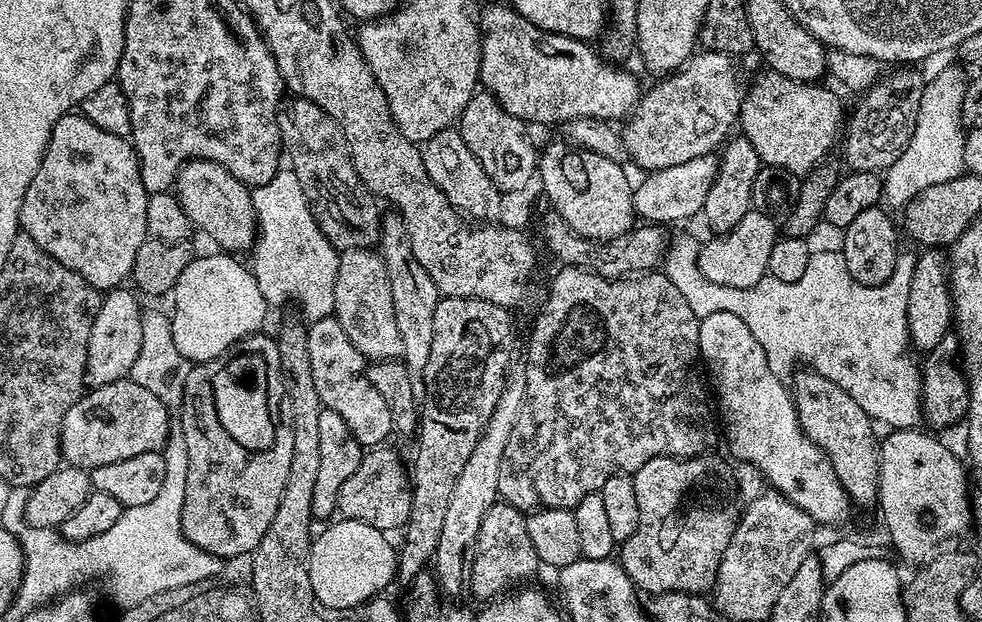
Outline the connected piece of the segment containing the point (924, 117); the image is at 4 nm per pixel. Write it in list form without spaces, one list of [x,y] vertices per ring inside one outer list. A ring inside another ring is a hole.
[[[944,68],[924,86],[914,134],[902,150],[902,158],[894,162],[882,176],[882,196],[889,209],[903,209],[926,186],[946,182],[950,178],[965,175],[964,138],[965,129],[960,119],[960,107],[966,87],[966,75],[960,68]]]

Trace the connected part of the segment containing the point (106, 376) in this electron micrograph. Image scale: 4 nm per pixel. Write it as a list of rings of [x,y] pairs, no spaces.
[[[128,286],[113,288],[103,293],[100,309],[94,318],[94,326],[90,326],[90,338],[88,339],[86,380],[89,385],[101,388],[131,377],[134,361],[138,358],[138,350],[142,350],[144,312],[142,307],[140,308],[139,299],[141,300],[141,297]]]

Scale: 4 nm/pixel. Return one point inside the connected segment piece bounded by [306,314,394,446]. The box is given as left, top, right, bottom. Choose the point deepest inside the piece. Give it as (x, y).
(341, 377)

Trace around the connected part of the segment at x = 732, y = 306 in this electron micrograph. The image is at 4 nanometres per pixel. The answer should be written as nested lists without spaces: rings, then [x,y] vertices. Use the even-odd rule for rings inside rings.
[[[692,236],[675,237],[662,261],[664,275],[678,286],[696,316],[725,312],[742,318],[766,350],[770,370],[776,376],[788,378],[798,366],[810,366],[811,371],[842,386],[873,422],[881,420],[892,430],[915,428],[921,423],[922,368],[912,361],[906,318],[906,298],[910,298],[910,278],[916,265],[913,253],[901,251],[897,255],[894,274],[884,284],[860,284],[846,270],[839,251],[816,250],[798,282],[765,278],[754,288],[735,288],[718,286],[700,273],[696,264],[700,246],[701,241]]]

